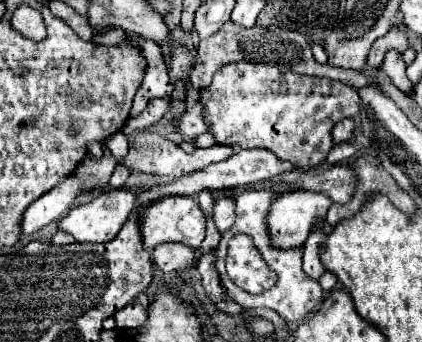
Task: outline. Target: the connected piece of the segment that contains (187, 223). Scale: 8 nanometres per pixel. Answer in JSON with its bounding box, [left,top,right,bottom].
[141,196,205,248]

